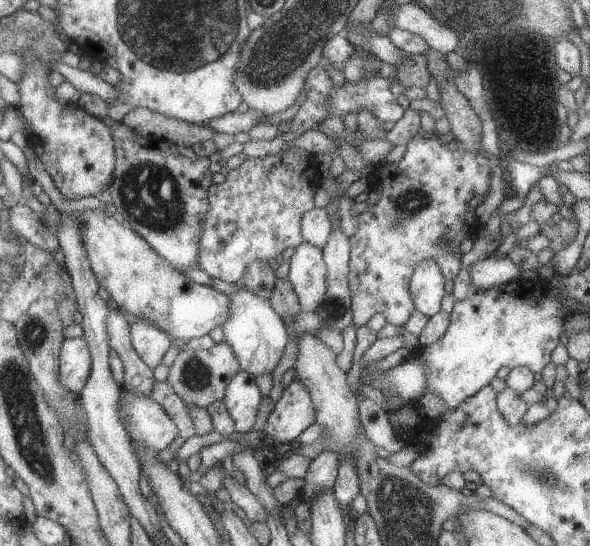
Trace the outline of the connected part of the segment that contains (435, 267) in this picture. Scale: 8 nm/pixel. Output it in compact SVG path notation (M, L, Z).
M425 258L418 263L411 283L411 292L417 310L428 319L442 312L448 280L437 260Z

